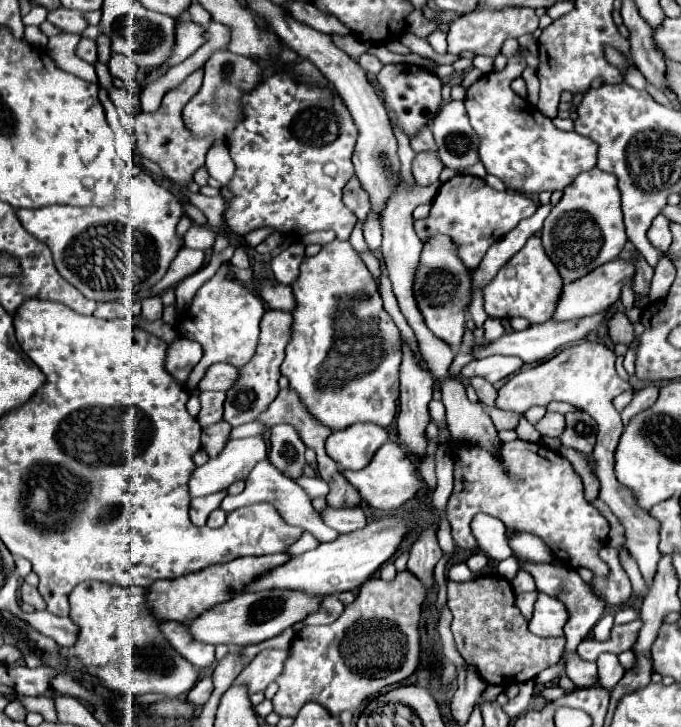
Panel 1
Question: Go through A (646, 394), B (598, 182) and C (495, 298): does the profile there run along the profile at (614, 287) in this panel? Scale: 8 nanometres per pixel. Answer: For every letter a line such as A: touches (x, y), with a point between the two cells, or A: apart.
A: apart
B: touches (592, 270)
C: touches (558, 300)

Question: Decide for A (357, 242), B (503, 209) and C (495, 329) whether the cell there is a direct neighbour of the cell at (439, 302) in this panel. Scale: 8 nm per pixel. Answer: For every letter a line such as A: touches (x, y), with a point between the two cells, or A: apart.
A: apart
B: touches (453, 246)
C: apart

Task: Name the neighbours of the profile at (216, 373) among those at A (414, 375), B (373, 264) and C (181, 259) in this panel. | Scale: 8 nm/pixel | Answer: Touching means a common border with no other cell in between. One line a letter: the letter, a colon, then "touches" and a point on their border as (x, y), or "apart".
A: apart
B: apart
C: apart

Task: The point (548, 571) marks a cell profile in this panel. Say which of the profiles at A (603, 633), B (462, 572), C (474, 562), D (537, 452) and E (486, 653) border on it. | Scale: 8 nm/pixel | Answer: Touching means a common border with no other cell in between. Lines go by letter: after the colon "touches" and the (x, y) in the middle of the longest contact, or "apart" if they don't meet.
A: touches (597, 622)
B: apart
C: apart
D: touches (567, 564)
E: touches (565, 644)

